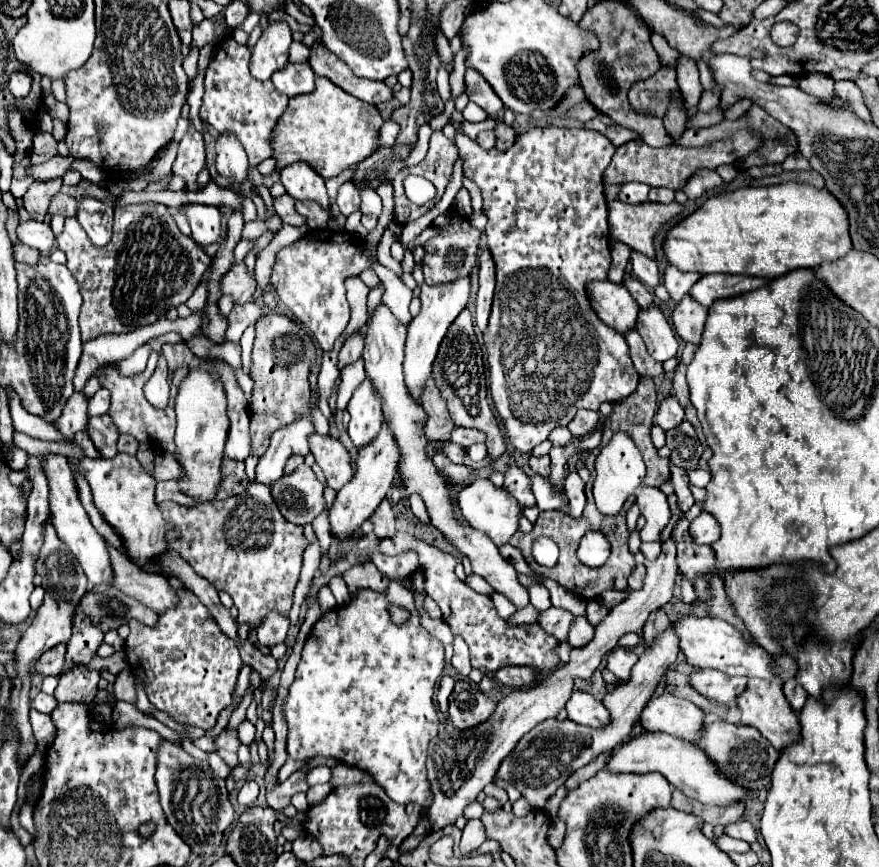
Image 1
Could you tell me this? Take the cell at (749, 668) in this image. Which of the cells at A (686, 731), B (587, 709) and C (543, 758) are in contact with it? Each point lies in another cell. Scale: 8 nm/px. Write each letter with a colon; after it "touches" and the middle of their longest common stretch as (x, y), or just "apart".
A: apart
B: apart
C: touches (677, 640)

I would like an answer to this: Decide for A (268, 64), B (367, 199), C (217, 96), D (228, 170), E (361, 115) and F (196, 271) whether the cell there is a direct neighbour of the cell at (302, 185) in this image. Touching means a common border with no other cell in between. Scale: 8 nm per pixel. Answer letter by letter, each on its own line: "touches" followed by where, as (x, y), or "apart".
A: apart
B: apart
C: apart
D: apart
E: touches (306, 163)
F: apart

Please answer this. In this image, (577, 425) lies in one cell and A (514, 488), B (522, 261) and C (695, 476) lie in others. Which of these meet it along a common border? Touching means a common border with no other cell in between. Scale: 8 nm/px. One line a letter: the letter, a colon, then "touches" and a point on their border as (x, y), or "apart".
A: apart
B: touches (578, 410)
C: apart

